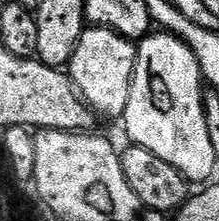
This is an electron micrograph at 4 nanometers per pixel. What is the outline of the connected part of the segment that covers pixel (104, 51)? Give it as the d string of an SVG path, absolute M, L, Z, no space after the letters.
M88 26L77 41L77 49L69 64L69 74L75 83L75 90L82 95L96 116L118 120L125 105L129 105L129 89L135 72L137 47L124 35L118 35L104 27Z

